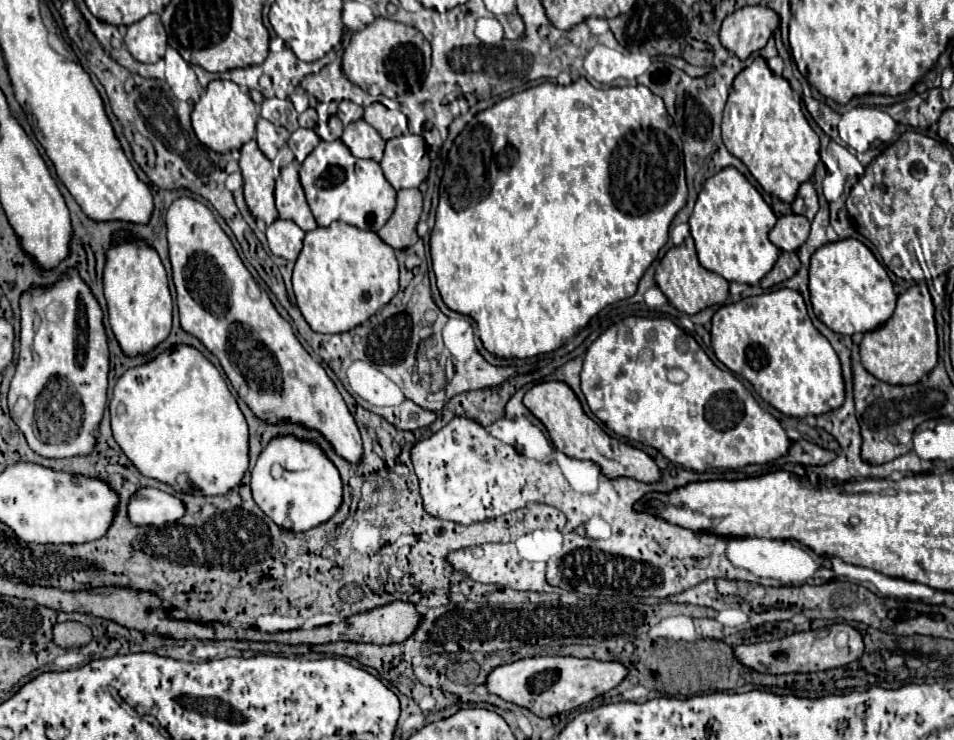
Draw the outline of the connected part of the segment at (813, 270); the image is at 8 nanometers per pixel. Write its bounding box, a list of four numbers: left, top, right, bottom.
[810,239,896,335]

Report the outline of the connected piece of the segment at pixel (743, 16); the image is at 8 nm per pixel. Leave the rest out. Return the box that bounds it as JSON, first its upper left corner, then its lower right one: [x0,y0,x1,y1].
[720,5,778,61]

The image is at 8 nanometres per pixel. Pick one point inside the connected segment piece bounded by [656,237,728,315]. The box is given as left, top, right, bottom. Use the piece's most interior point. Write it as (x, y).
(689, 287)

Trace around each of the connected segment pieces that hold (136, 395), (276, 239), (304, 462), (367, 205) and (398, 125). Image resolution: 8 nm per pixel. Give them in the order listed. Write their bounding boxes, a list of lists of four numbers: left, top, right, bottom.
[[110,345,248,495],[266,219,304,261],[252,437,342,533],[300,141,396,231],[364,102,409,139]]

